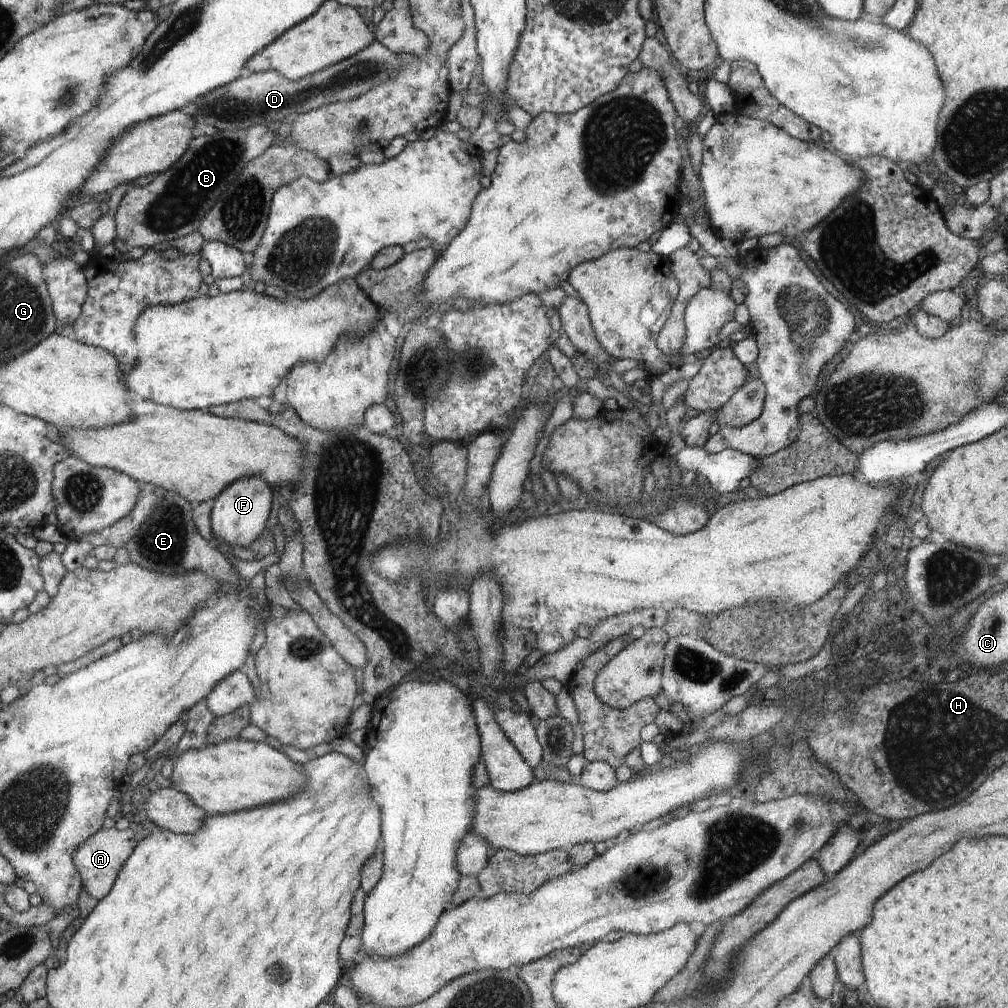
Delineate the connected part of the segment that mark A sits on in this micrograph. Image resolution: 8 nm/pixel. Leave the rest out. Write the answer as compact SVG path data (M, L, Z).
M116 827L102 828L93 833L72 853L72 860L80 874L84 890L96 900L102 900L112 890L122 865L126 864L126 859L130 858L130 854L134 852L134 847L137 845L136 832L135 827L124 830L118 830Z

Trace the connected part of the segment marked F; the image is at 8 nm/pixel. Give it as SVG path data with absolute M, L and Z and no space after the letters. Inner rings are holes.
M244 476L228 484L212 503L210 524L216 540L228 546L239 545L246 549L256 541L266 529L266 522L272 512L274 492L260 476Z

